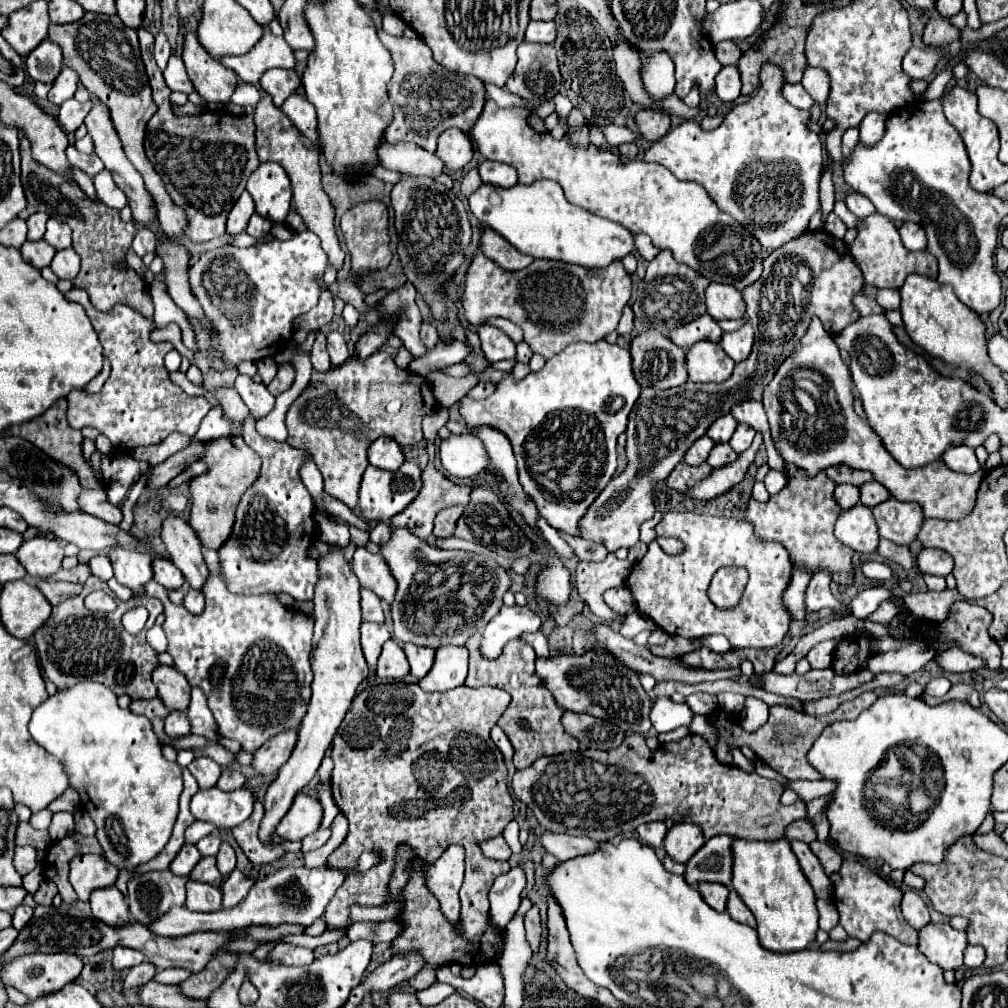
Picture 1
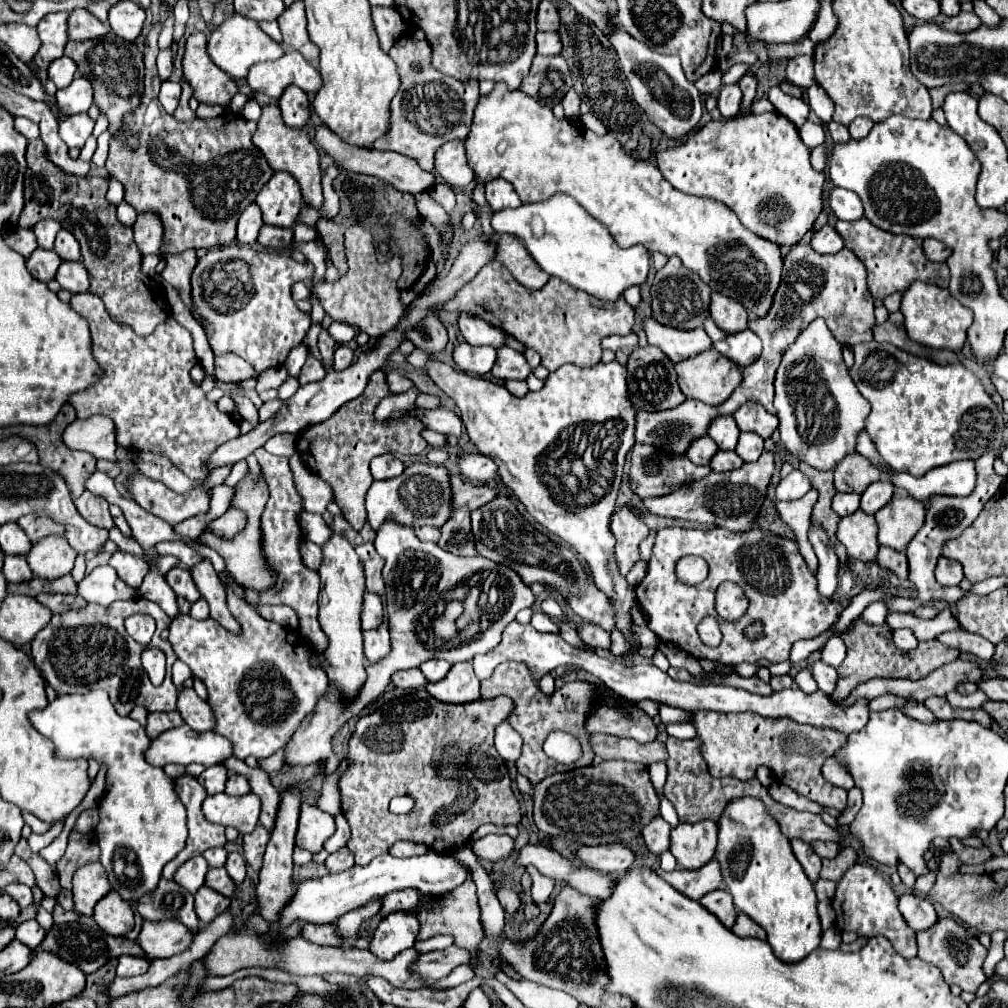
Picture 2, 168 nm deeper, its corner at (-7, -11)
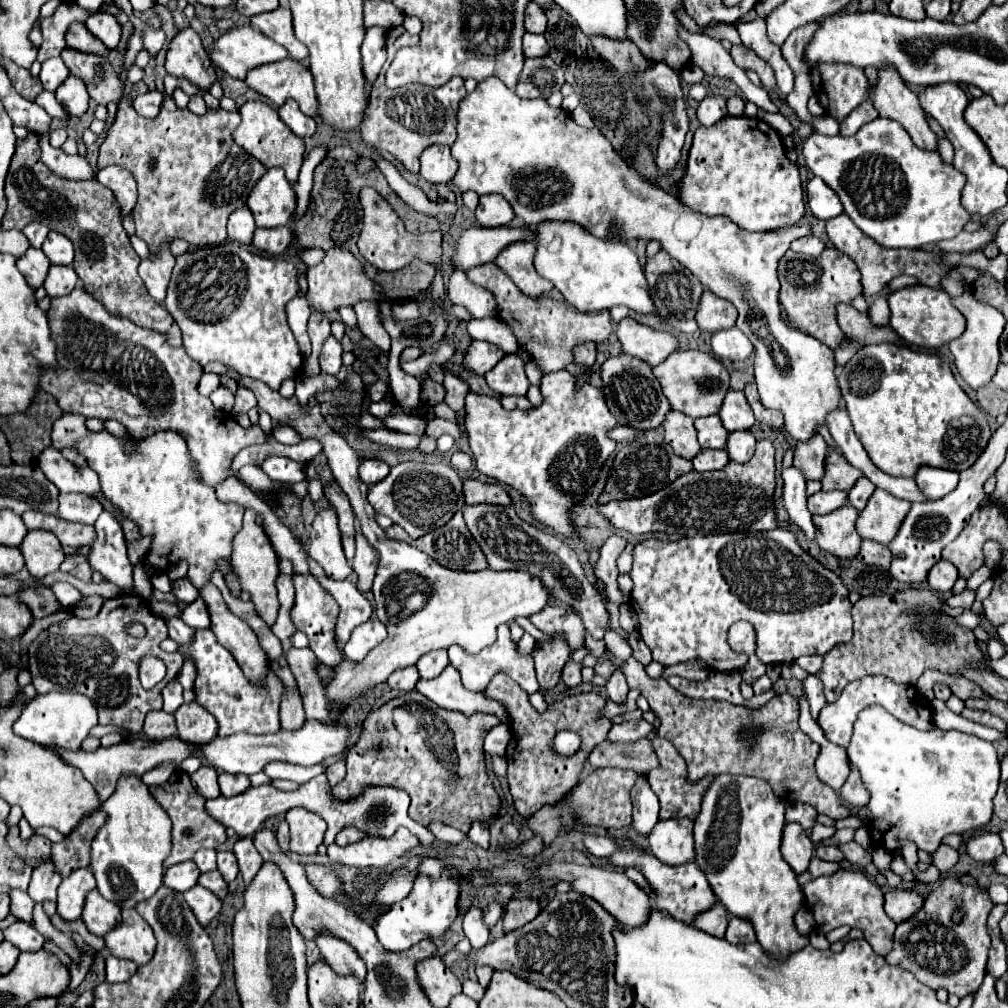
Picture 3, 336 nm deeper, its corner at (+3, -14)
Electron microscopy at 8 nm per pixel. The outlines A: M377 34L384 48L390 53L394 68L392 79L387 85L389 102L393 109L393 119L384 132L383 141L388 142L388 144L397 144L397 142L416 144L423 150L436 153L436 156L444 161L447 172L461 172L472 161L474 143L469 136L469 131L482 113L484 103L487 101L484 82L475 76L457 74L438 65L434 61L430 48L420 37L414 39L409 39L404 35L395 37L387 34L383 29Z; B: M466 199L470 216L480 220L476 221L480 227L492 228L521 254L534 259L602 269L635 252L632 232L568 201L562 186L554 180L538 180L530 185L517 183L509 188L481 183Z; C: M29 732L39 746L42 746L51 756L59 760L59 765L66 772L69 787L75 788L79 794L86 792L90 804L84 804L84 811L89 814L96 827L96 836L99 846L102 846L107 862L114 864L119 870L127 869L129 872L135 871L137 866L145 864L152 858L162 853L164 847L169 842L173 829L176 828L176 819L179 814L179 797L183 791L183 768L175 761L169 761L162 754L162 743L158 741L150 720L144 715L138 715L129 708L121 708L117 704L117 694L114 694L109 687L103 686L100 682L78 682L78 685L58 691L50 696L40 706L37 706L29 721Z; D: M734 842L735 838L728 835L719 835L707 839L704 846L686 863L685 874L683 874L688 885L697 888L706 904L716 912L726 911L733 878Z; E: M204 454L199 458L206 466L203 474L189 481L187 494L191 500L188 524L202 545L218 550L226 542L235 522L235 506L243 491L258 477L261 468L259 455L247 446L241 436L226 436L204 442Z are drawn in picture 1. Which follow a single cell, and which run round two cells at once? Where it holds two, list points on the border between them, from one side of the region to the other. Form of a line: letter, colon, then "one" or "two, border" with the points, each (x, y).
A: two, border (468, 133), (459, 127), (448, 127), (437, 138), (435, 152)
B: one
C: one
D: two, border (698, 887), (705, 880), (718, 882), (729, 888)
E: one

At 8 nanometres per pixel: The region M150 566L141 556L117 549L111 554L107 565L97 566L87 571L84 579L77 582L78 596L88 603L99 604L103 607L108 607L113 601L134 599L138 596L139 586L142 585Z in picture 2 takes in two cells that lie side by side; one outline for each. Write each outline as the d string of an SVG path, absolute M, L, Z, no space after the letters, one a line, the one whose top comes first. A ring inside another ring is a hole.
M117 549L115 553L111 554L108 565L117 572L126 585L135 590L139 590L145 574L149 572L151 566L141 556L121 549Z
M108 564L87 571L84 579L77 582L77 589L80 598L103 607L108 607L113 601L138 596L138 590L126 585Z

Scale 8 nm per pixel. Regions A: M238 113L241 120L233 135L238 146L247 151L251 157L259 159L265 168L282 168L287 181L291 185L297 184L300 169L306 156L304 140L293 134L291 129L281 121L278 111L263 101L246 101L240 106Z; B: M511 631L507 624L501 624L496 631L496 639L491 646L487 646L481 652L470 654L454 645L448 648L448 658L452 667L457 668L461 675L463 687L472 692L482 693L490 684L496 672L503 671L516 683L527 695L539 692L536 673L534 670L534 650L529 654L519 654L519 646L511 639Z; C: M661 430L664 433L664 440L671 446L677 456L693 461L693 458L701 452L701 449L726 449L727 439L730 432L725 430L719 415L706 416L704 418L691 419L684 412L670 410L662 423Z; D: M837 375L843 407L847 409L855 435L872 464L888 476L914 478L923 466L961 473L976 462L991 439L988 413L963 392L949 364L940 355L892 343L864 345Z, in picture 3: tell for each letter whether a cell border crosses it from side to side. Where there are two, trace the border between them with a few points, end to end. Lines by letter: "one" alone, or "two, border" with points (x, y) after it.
A: one
B: one
C: two, border (694, 419), (693, 424), (697, 441), (702, 448)
D: one

